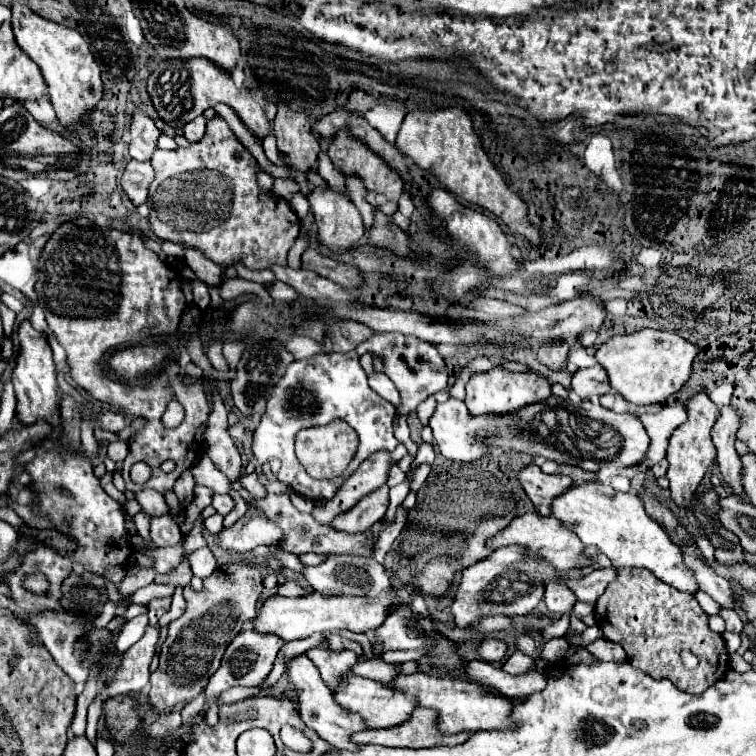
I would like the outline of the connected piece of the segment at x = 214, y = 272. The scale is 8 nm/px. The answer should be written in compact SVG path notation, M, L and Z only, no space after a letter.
M186 249L186 265L196 273L198 281L206 283L208 287L220 287L222 269L210 259L206 259L198 249Z

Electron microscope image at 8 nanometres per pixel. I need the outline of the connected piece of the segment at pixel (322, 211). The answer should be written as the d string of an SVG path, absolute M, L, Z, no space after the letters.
M314 189L308 195L312 213L318 227L318 243L332 253L344 253L354 249L364 237L364 225L358 209L348 197L328 189Z

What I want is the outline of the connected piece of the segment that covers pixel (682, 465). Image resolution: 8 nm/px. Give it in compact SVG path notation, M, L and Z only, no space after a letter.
M698 393L688 401L688 421L684 425L676 427L670 437L670 445L668 445L668 453L666 453L670 467L668 467L666 479L670 481L670 497L680 509L690 507L690 501L692 501L700 481L704 479L708 467L716 461L716 449L712 445L710 431L718 419L718 415L720 415L720 411L710 401L710 397L706 393Z

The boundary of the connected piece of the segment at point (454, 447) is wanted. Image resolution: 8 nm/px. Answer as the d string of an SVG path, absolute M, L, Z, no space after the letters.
M554 395L544 403L528 405L512 415L480 415L480 417L472 417L464 401L450 397L446 403L438 403L434 415L430 417L430 429L432 429L436 445L440 447L440 453L452 461L474 461L492 451L504 451L504 453L532 453L544 459L554 459L558 463L578 465L586 471L598 471L608 465L632 467L642 461L642 457L646 455L650 447L648 433L636 415L630 415L630 413L620 415L592 401L582 401L574 405L570 399L564 401Z

